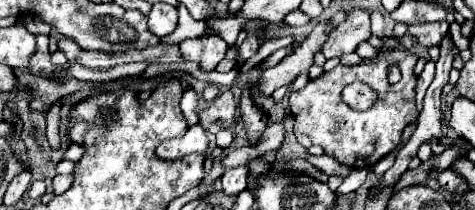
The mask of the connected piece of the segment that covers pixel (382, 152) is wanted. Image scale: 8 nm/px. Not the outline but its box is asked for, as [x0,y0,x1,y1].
[290,51,418,169]

